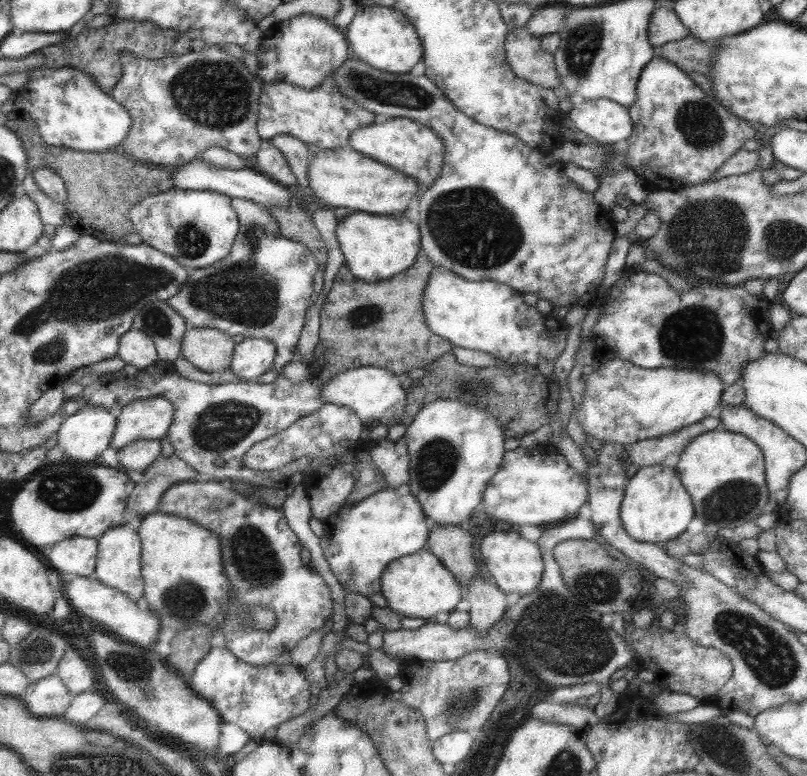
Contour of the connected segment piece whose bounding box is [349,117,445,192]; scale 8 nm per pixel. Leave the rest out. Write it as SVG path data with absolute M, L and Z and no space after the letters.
M385 118L370 126L362 126L352 132L349 145L368 158L376 159L393 167L394 170L401 171L402 174L409 175L419 183L421 192L434 184L443 167L445 146L442 139L430 130L429 126L421 125L409 118Z

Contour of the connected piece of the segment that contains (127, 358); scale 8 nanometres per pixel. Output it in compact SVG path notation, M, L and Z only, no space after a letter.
M132 329L120 338L117 356L136 369L158 362L154 341L142 333L142 330Z

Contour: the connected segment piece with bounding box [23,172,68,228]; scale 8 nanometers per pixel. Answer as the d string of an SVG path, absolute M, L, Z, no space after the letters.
M27 172L23 178L23 192L36 204L43 226L55 226L58 228L64 225L64 219L68 216L65 204L56 203L50 197L44 195L38 189L31 172Z

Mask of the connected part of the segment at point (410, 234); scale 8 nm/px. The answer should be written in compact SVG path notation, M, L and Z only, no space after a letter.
M350 214L339 222L336 237L350 273L367 283L383 281L410 269L421 251L420 229L403 215Z

